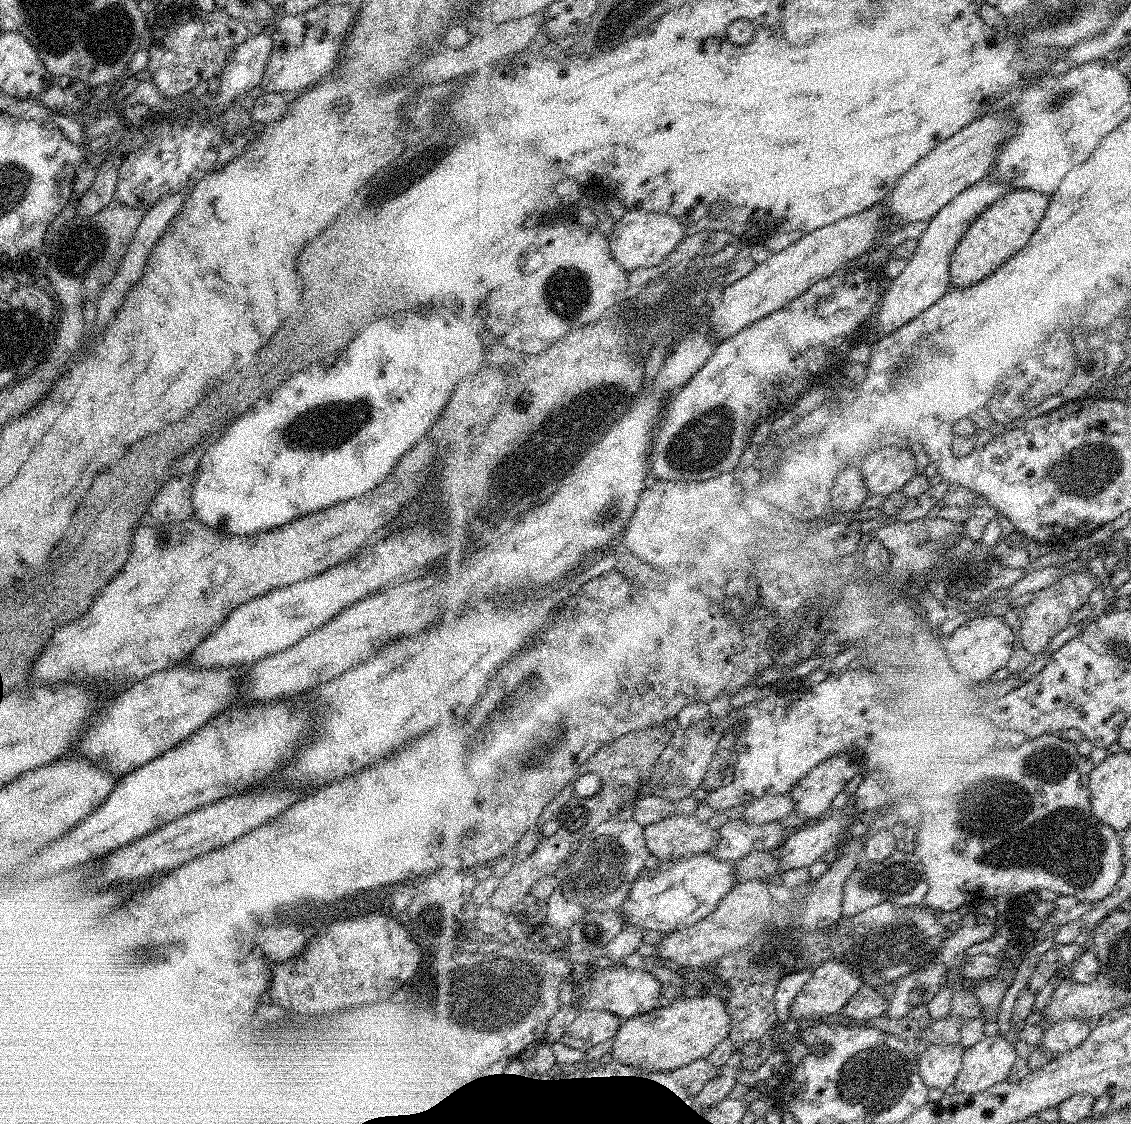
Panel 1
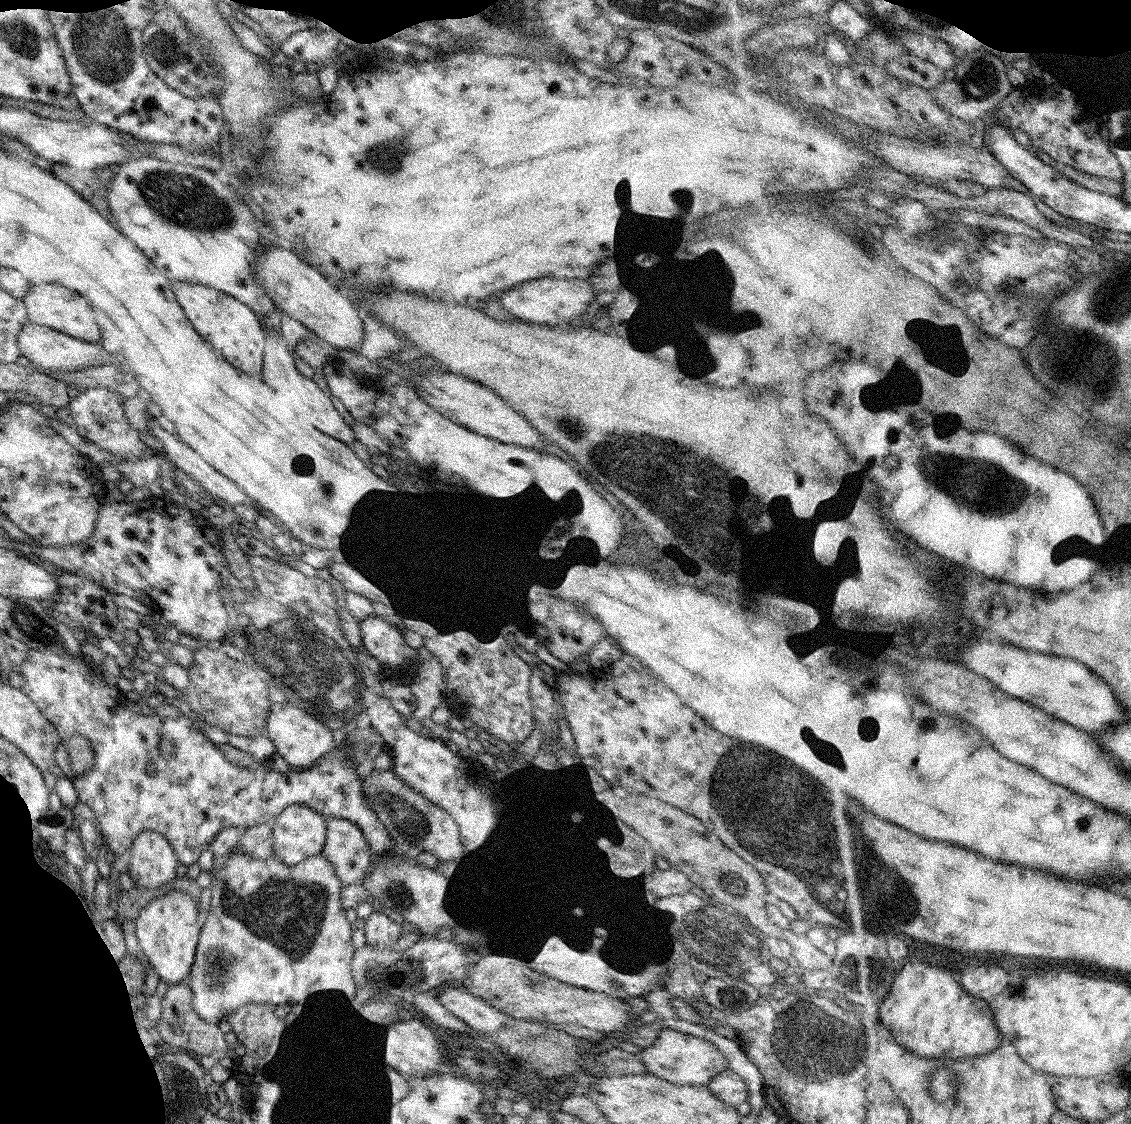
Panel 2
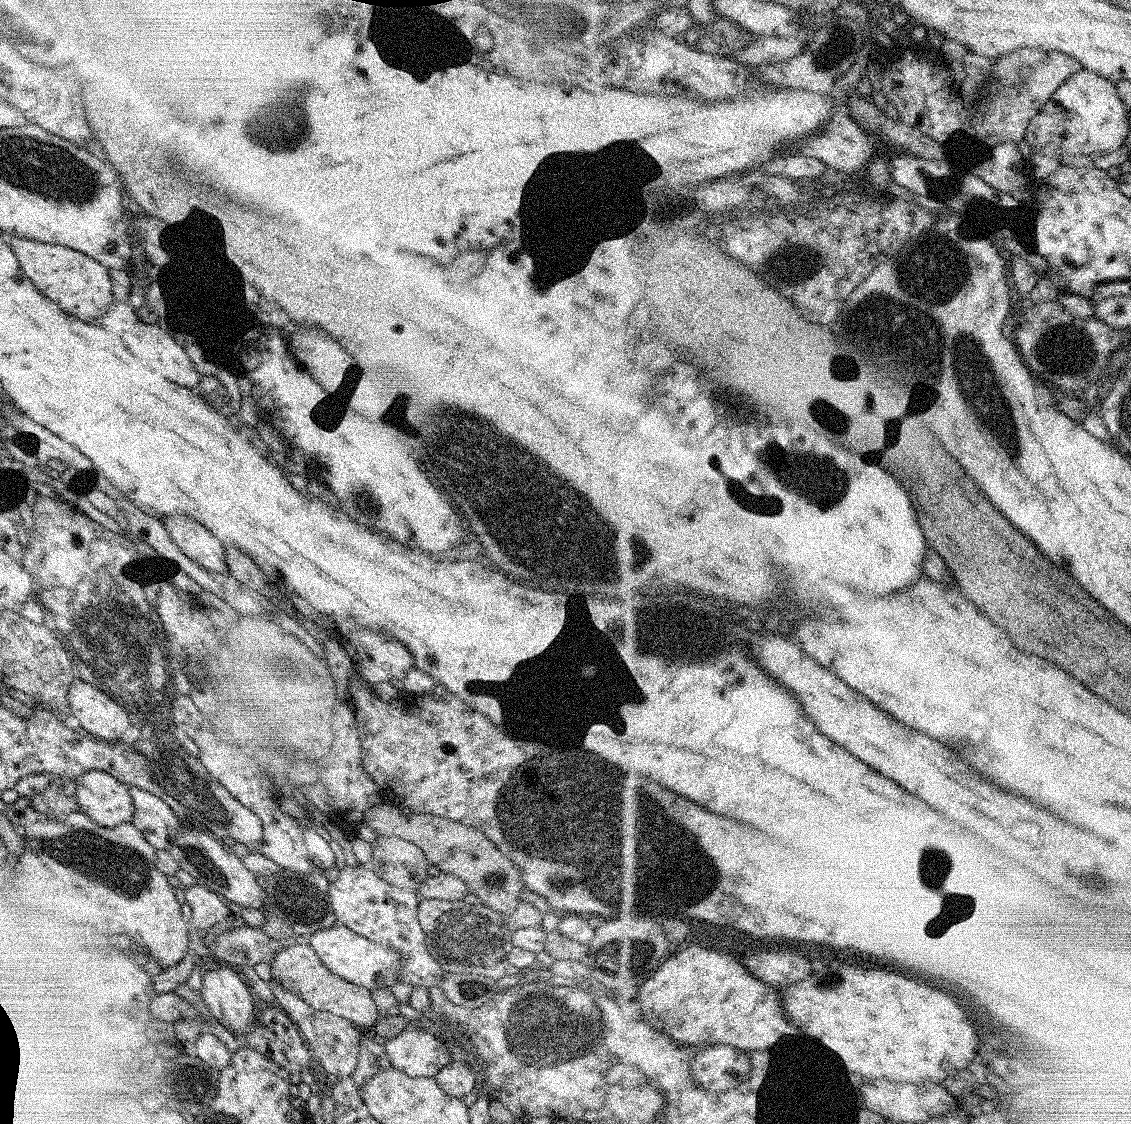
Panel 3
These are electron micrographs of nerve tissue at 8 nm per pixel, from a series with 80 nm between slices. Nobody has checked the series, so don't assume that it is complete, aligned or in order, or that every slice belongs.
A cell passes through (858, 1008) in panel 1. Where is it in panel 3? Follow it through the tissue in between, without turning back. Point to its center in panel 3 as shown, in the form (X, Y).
(207, 1047)

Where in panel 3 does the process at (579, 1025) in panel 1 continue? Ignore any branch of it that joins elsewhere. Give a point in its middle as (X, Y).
(454, 1079)

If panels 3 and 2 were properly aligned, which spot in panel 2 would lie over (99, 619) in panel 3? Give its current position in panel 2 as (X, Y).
(298, 649)

